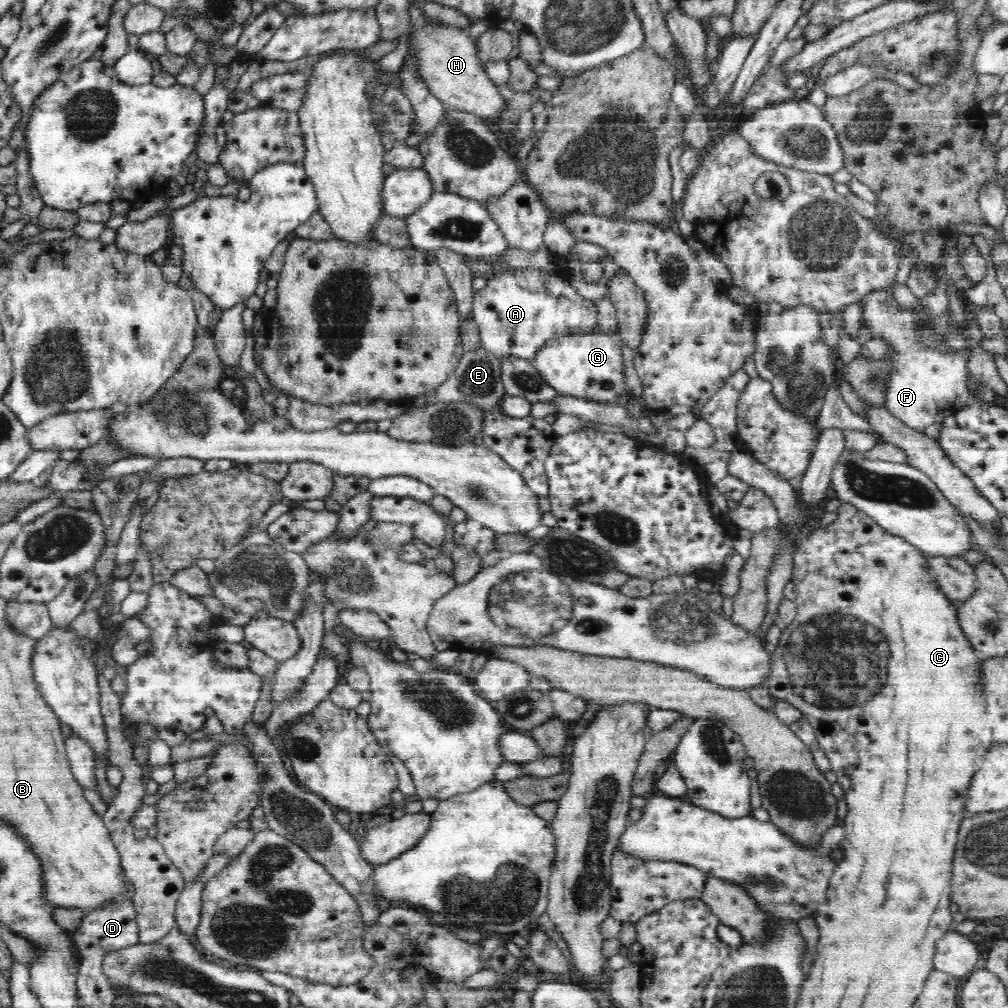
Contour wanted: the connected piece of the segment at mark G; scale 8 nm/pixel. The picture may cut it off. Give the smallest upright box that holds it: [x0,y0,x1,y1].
[532,333,631,404]

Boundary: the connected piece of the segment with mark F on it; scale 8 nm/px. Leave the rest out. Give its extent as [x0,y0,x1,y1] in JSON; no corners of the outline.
[861,289,974,433]

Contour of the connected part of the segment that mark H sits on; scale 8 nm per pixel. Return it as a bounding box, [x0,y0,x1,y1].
[412,26,505,122]

